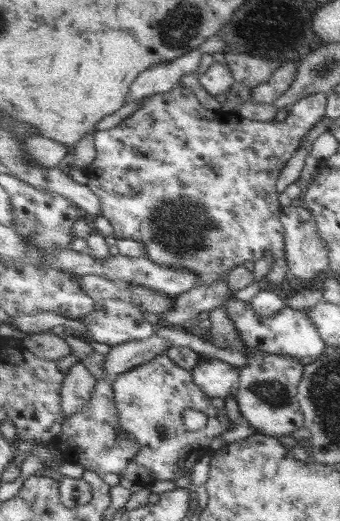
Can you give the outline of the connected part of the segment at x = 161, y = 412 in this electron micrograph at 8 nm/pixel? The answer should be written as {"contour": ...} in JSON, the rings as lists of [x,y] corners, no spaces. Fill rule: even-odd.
{"contour":[[[166,354],[158,355],[153,361],[122,373],[113,381],[112,387],[116,407],[119,408],[119,427],[122,428],[122,433],[134,435],[136,443],[140,445],[140,453],[136,454],[120,475],[132,481],[134,486],[148,486],[154,481],[178,483],[182,477],[190,477],[201,456],[211,451],[210,443],[214,437],[239,424],[230,419],[225,408],[212,406],[211,396],[196,385],[192,370],[178,367]],[[186,409],[206,413],[208,426],[201,431],[187,431],[183,423]]]}

